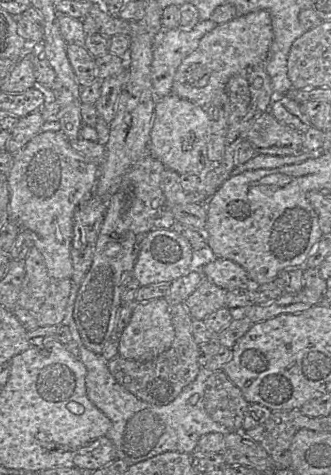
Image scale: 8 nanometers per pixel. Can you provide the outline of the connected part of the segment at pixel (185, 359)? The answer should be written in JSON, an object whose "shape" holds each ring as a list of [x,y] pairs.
{"shape":[[[183,302],[171,303],[170,314],[175,338],[168,350],[148,362],[138,362],[120,355],[108,361],[110,372],[119,383],[139,398],[157,406],[171,403],[187,385],[196,379],[201,369],[200,345],[193,337],[192,316]]]}

